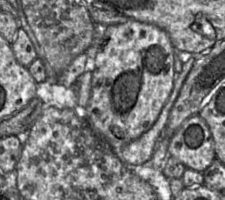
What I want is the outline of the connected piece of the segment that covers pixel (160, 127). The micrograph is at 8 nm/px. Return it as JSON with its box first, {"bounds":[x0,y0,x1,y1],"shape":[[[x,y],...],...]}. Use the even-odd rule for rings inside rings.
{"bounds":[114,56,196,166],"shape":[[[196,56],[189,58],[183,65],[182,71],[176,75],[172,93],[154,125],[139,138],[126,144],[121,149],[114,149],[120,159],[128,166],[141,166],[149,162],[153,157],[158,141],[165,134],[171,109],[180,93],[183,83],[194,65],[195,59]]]}

